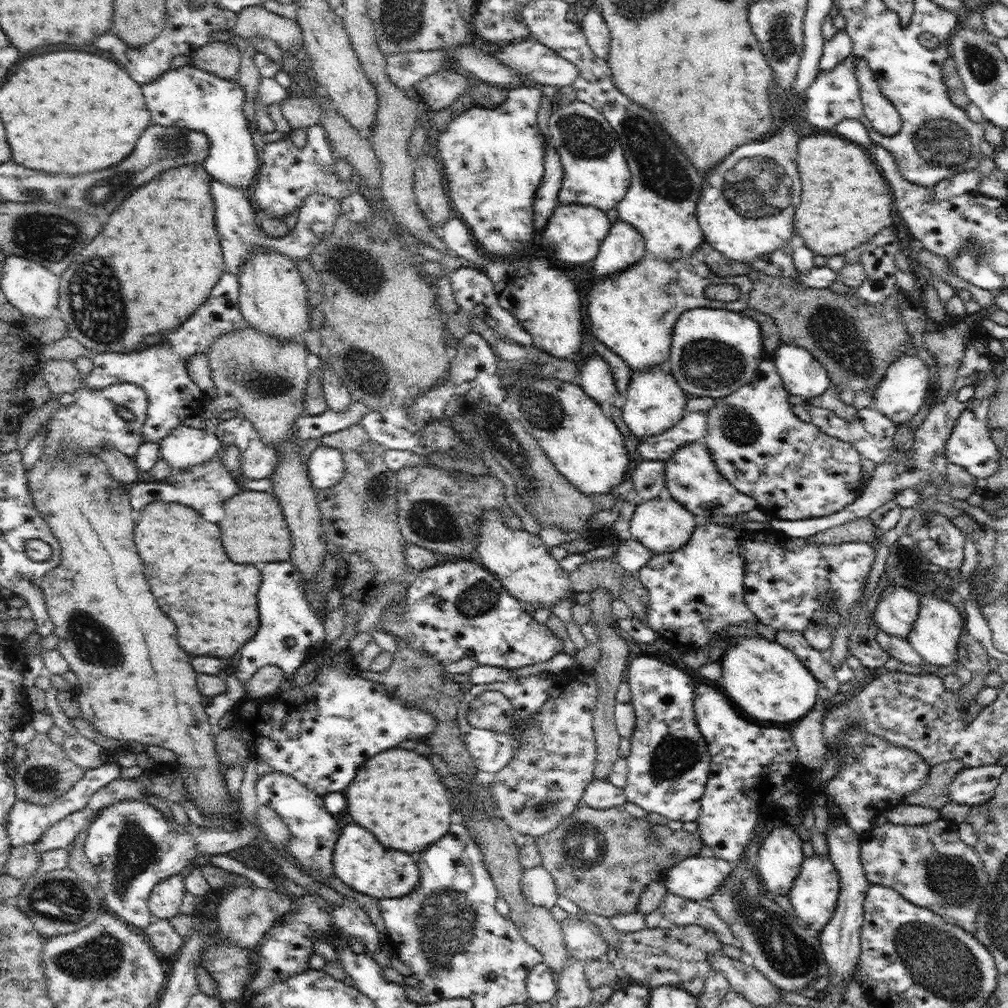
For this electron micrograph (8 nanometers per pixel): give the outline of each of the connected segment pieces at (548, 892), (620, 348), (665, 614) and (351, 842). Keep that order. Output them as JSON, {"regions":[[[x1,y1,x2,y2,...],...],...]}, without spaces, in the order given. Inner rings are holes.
{"regions":[[[542,864,523,872,521,889,532,906,550,909,557,905,559,892,556,883,552,874,549,874]],[[645,251,644,259,628,270,621,270,608,278,596,279,588,297,588,332,603,342,610,350,621,356,631,369,646,370,660,366,671,353,673,328,680,315,687,310,700,307,743,311,749,306,749,294,753,283,748,275,720,276,714,274,708,265,694,257,680,257,672,261,660,261],[710,283,736,284,739,290,737,300,723,302,704,295,704,288]],[[712,521,699,523,682,548,670,553,652,555,636,573,636,577,649,593,650,612,646,616,646,626,664,642,683,651,692,651,716,640,721,629,742,624,747,628,756,628,759,620,748,610,745,602,746,560,741,554,741,532,742,529,731,529,727,524,718,525]],[[350,824,340,836,333,852,334,875,352,890,362,892,374,898,398,899,409,895,420,884,418,866,410,854,400,850,388,850,382,846,372,832,362,826]]]}

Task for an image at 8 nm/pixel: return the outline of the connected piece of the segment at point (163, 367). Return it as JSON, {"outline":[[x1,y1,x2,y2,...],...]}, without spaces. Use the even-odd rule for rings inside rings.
{"outline":[[225,271,217,282,218,286,212,290,212,294,208,296,208,300,204,302,204,306,200,306,200,310,196,310,196,314,190,317,188,322,184,322,180,328,175,331,170,331,164,334,164,340,156,345,150,345,146,350,140,352,124,353,97,353,93,359,94,369,85,377,85,384,88,389,100,391,107,386,116,384,118,382,126,382,139,386,145,391,148,396,147,401,147,419,143,424,143,436,148,442,159,443,166,438,172,429,184,422,190,416,201,416,202,406,205,400,210,400,205,396,204,392,200,390,196,382,188,375,186,369,186,360,194,354,205,353,223,334,227,332,235,332,243,326,247,325,246,320,242,316,239,307,239,277]]}

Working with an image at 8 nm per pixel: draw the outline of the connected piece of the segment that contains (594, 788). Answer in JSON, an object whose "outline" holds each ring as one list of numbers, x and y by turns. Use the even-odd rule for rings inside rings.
{"outline":[[594,779,583,794,582,804,593,809,613,809,627,802,623,788,612,784,608,779]]}

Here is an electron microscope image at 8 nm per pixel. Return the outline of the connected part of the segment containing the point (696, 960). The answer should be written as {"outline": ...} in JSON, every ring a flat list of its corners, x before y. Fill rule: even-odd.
{"outline":[[587,913,580,917,593,922,606,942,617,948,617,966,621,974,627,975,632,980,640,980,652,988,671,984,698,997,704,990,707,974,713,969,709,956,722,951,723,942,720,942,719,937,710,929,697,924,686,926,663,924,656,928,646,927,635,933,624,933,614,930,608,917,596,913]]}

